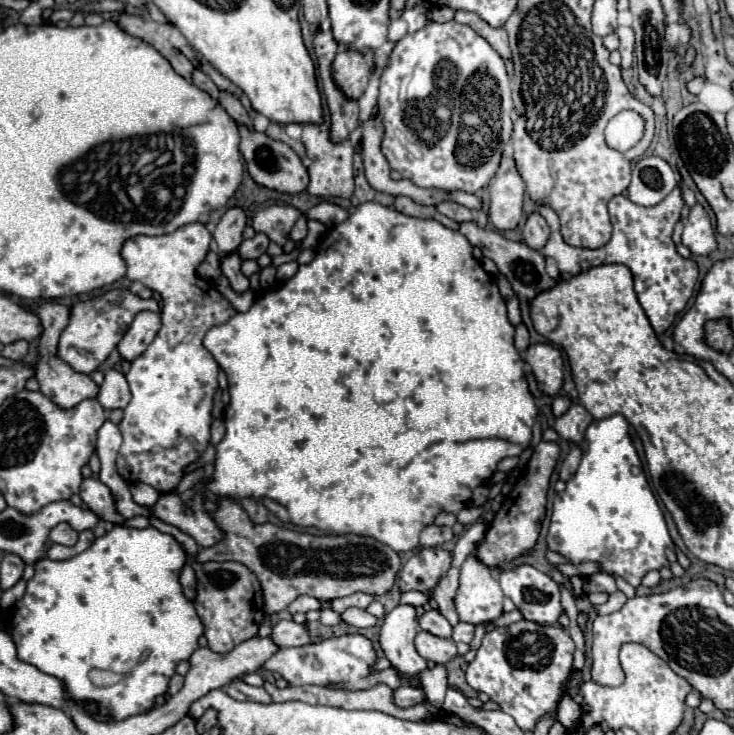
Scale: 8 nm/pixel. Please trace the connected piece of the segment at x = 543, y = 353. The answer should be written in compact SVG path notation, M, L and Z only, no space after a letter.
M531 344L525 352L525 360L533 368L539 388L555 396L563 384L563 356L559 348L551 344Z

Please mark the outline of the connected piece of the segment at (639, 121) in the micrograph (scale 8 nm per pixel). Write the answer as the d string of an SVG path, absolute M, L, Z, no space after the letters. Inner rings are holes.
M619 112L605 128L605 140L615 150L629 150L643 138L645 122L637 112Z

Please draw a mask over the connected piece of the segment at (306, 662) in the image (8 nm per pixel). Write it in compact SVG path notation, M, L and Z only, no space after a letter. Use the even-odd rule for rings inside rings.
M353 634L353 636L341 636L341 638L327 638L327 640L319 640L313 644L305 644L299 648L287 648L287 650L277 650L265 664L263 670L267 672L279 672L291 686L295 684L317 684L317 686L327 686L331 684L333 688L347 688L347 690L365 690L367 686L375 686L375 682L383 682L391 688L397 688L401 684L401 678L397 676L395 668L387 668L383 672L371 672L371 664L375 662L375 650L371 646L371 642L361 636L361 634Z

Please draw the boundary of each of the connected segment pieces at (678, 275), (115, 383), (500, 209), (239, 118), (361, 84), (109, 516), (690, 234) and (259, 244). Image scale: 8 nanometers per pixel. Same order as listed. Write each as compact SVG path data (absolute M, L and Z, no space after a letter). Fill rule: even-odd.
M681 182L673 188L673 192L659 202L657 206L643 208L633 204L625 196L615 196L609 202L609 216L613 224L611 240L601 248L573 248L569 246L561 232L559 232L559 216L551 206L539 206L539 214L547 220L551 228L551 236L543 248L543 256L551 256L561 274L579 274L579 270L589 270L591 266L601 264L625 264L635 280L635 292L637 298L657 334L663 334L677 318L677 314L687 306L689 298L693 296L693 288L699 278L699 266L693 260L687 260L679 256L675 244L673 244L673 228L681 218L681 210L685 206Z
M109 370L105 374L103 384L99 386L97 402L105 410L113 410L113 408L125 408L129 400L131 400L131 392L129 392L125 376L119 370Z
M503 156L497 174L489 184L491 208L489 220L499 230L511 230L519 224L523 216L523 194L525 182L517 170L513 156Z
M221 92L221 98L219 98L221 106L227 110L227 114L237 122L237 124L243 124L247 128L253 128L253 120L249 116L249 112L243 108L243 104L229 92Z
M341 48L333 60L333 78L349 98L359 98L367 88L371 68L359 50Z
M87 478L81 484L81 492L79 492L81 500L87 504L87 508L99 516L99 520L107 520L111 524L123 526L125 518L117 512L115 500L111 496L111 490L99 482L97 478Z
M699 204L691 208L691 214L689 214L687 222L685 222L683 244L693 254L711 254L717 248L709 216L705 214L705 210Z
M257 232L251 240L243 240L239 246L239 254L243 260L255 260L265 252L265 234Z

